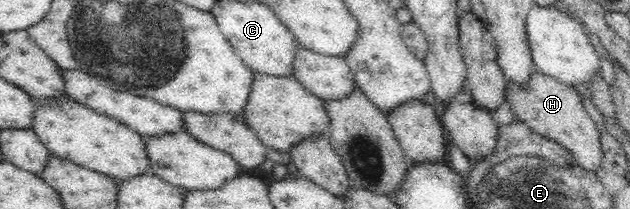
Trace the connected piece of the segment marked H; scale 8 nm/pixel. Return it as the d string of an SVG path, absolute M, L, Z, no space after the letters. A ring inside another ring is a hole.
M537 71L533 72L531 81L525 89L521 89L514 83L508 83L508 81L506 86L507 103L519 121L525 122L533 131L551 141L556 141L558 145L567 149L583 170L593 173L602 167L604 161L601 144L603 130L587 114L583 98L574 86L568 86L554 77L543 75Z

